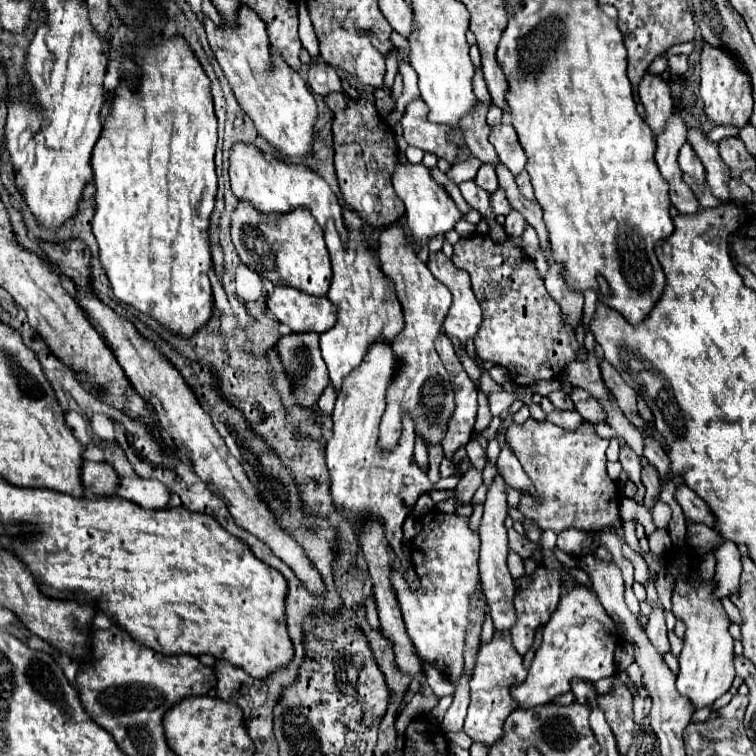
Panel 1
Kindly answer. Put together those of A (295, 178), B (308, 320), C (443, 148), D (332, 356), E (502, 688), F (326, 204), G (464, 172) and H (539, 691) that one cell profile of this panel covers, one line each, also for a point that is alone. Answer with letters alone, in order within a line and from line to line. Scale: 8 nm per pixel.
A F
B
C
D
E
G
H

